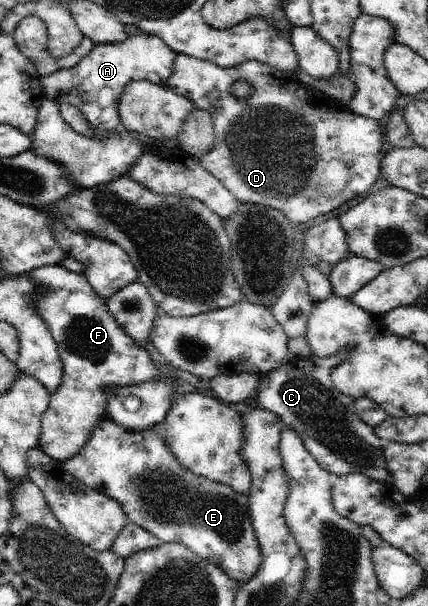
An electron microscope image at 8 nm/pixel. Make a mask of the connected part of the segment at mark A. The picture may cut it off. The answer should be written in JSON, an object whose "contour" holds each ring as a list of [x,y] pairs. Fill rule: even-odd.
{"contour":[[[138,34],[126,41],[96,43],[86,57],[73,68],[61,69],[42,80],[45,99],[58,104],[72,104],[85,111],[88,125],[94,135],[108,137],[121,128],[118,115],[118,102],[123,89],[133,81],[149,81],[153,84],[167,85],[172,75],[176,54],[153,35]]]}

